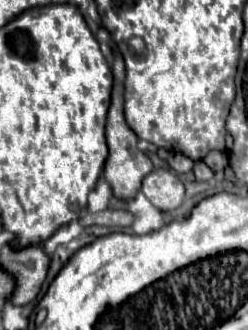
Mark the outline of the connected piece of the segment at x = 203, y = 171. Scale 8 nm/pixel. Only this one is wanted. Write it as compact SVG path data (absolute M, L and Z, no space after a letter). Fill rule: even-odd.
M195 162L195 168L193 168L193 174L195 174L195 180L197 182L203 182L203 180L211 180L213 178L213 170L205 164L205 162Z

